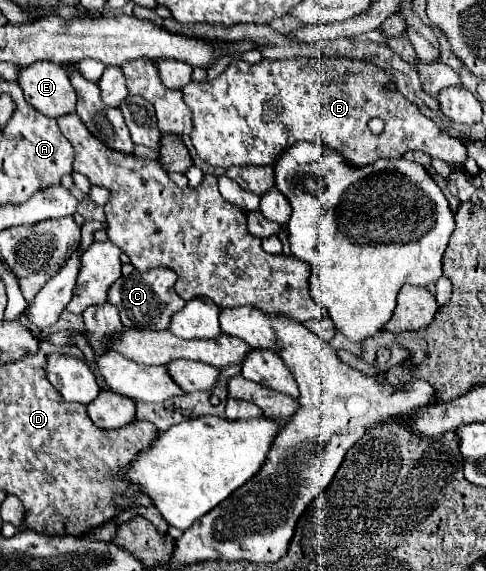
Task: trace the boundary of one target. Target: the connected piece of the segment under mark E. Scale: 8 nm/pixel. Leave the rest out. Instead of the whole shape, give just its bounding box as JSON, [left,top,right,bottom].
[18,64,76,118]

